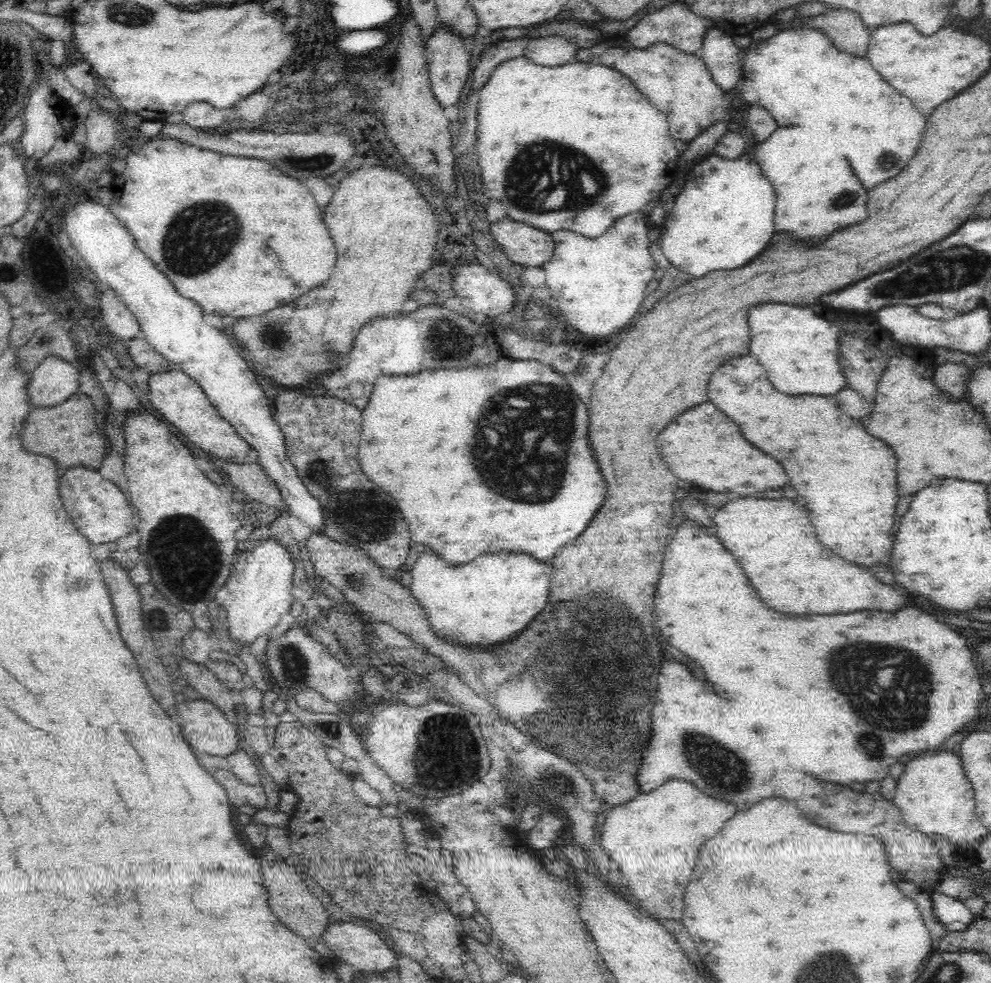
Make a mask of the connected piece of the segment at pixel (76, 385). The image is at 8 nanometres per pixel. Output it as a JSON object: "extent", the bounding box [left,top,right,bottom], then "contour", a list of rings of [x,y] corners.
{"extent":[27,355,80,406],"contour":[[[50,355],[30,373],[30,384],[27,386],[30,402],[34,406],[54,406],[63,403],[74,393],[80,392],[79,374],[80,367],[77,364],[66,362],[59,355]]]}

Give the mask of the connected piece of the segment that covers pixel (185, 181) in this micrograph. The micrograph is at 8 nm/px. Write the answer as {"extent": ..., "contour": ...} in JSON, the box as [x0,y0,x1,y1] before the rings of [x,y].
{"extent":[109,138,336,319],"contour":[[[154,138],[144,144],[138,153],[129,153],[124,161],[127,162],[125,169],[121,174],[116,175],[114,183],[110,187],[114,194],[114,205],[109,209],[112,214],[115,214],[116,219],[120,220],[120,223],[124,223],[124,226],[136,239],[136,246],[139,246],[140,250],[148,255],[148,259],[155,262],[155,265],[171,279],[178,294],[195,300],[202,307],[204,314],[234,316],[237,319],[260,316],[268,310],[274,310],[282,304],[288,304],[288,302],[300,298],[302,294],[306,294],[308,290],[316,288],[318,284],[326,282],[332,276],[332,270],[336,264],[336,248],[332,244],[330,232],[326,230],[326,226],[322,222],[316,200],[312,198],[308,188],[304,188],[298,180],[284,176],[280,170],[272,168],[268,162],[256,160],[256,158],[222,156],[222,154],[216,154],[210,150],[200,150],[196,146],[190,146],[178,138]]]}

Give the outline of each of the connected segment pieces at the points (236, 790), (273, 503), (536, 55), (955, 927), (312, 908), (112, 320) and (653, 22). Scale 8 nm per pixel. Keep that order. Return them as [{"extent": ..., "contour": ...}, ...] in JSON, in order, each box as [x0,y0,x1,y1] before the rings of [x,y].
[{"extent":[212,767,267,808],"contour":[[[227,767],[216,769],[212,776],[218,784],[221,784],[226,789],[230,805],[265,808],[267,799],[262,785],[246,784],[241,778],[238,778],[232,771],[228,770]]]},{"extent":[218,461,290,514],"contour":[[[258,461],[242,464],[222,463],[218,466],[226,471],[234,486],[244,495],[259,503],[290,514],[287,502],[282,498],[280,489],[262,469]]]},{"extent":[524,36,578,66],"contour":[[[550,36],[532,40],[524,52],[526,58],[540,66],[562,66],[576,58],[578,46],[566,38]]]},{"extent":[932,893,974,932],"contour":[[[937,893],[932,896],[932,902],[934,914],[947,932],[962,932],[974,922],[974,916],[962,901]]]},{"extent":[261,859,330,939],"contour":[[[261,859],[261,870],[264,886],[269,894],[269,907],[280,919],[280,922],[283,922],[292,932],[300,934],[304,939],[322,935],[330,920],[326,918],[324,906],[318,902],[318,898],[312,892],[308,891],[302,878],[296,874],[296,868],[279,860]]]},{"extent":[100,286,141,341],"contour":[[[103,286],[100,294],[100,308],[103,322],[108,331],[124,341],[132,340],[141,333],[141,327],[134,313],[110,288]]]},{"extent":[626,1,713,54],"contour":[[[675,1],[662,9],[648,11],[641,16],[638,24],[628,30],[626,38],[634,48],[648,48],[657,42],[663,42],[688,54],[698,54],[706,30],[712,27],[713,20],[694,14],[686,4]]]}]

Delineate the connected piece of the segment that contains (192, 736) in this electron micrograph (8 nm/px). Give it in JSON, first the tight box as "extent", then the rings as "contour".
{"extent":[179,698,243,757],"contour":[[[204,698],[181,705],[179,717],[179,724],[194,751],[227,757],[237,746],[243,746],[241,728]]]}

